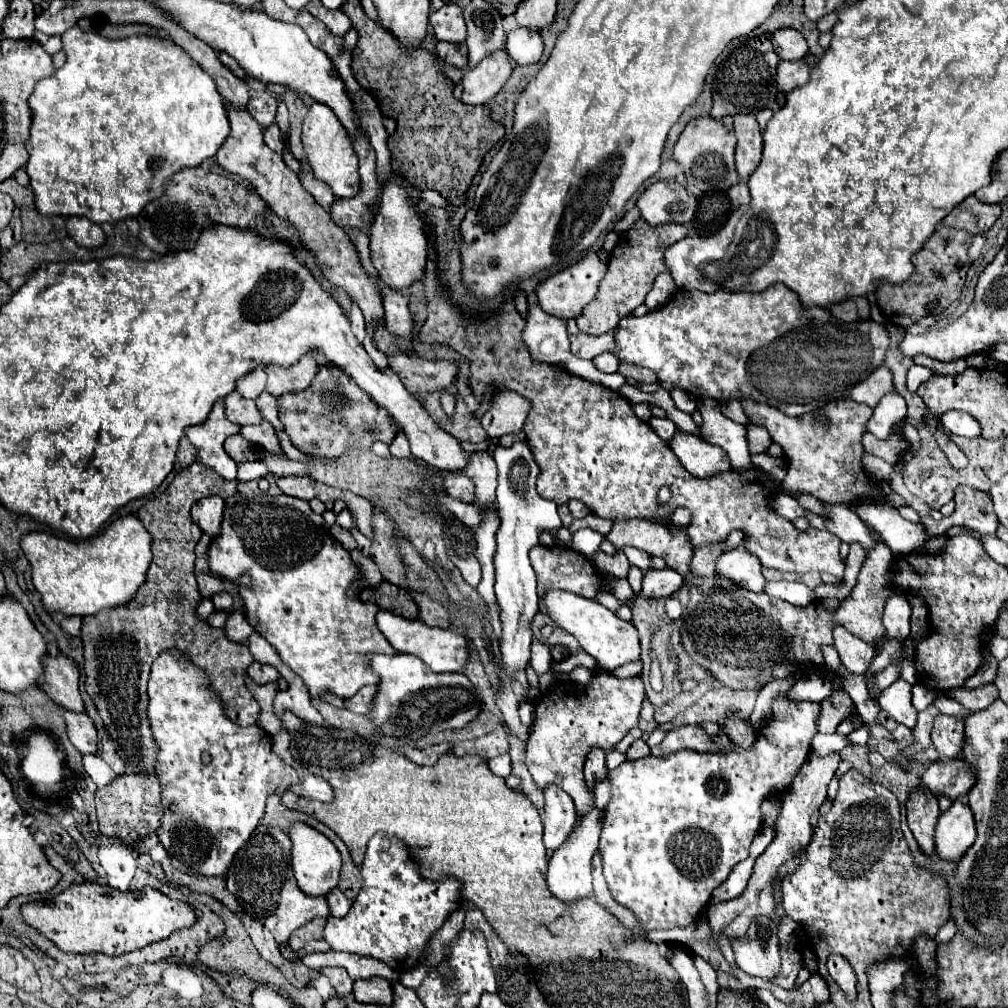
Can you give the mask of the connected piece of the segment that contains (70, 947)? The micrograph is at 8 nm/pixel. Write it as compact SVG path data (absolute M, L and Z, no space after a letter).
M98 882L70 884L64 892L60 892L54 898L54 904L50 904L50 902L22 904L22 916L24 916L26 924L40 930L48 940L52 940L64 952L70 952L70 954L96 954L96 952L102 952L102 954L108 954L108 956L118 956L118 954L124 954L124 952L132 952L136 948L144 948L148 944L152 944L152 942L164 940L174 930L190 928L196 922L196 912L188 902L172 900L166 894L158 892L156 888L144 886L144 888L132 890L132 892L118 892L118 890L110 888L110 886L100 886Z

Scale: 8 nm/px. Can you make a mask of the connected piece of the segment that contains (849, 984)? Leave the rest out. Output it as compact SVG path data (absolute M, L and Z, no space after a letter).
M838 954L830 956L828 960L828 972L834 978L834 982L844 990L846 998L850 1002L856 1000L858 996L858 988L856 988L856 976L854 976L854 968L850 966L850 962Z

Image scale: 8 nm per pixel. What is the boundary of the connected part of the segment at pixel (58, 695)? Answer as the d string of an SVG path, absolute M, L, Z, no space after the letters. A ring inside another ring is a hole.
M58 652L58 656L46 654L42 662L44 662L42 690L62 708L84 712L84 704L78 692L78 678L80 678L78 664L62 652Z

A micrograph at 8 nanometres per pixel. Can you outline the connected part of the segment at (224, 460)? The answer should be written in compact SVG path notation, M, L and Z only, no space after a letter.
M218 400L206 422L198 424L198 426L188 426L186 428L186 436L188 440L198 448L200 452L200 460L216 470L222 478L234 480L236 478L236 464L234 460L230 460L230 456L224 450L224 440L232 434L238 434L240 426L232 424L226 416L224 416L224 402Z

